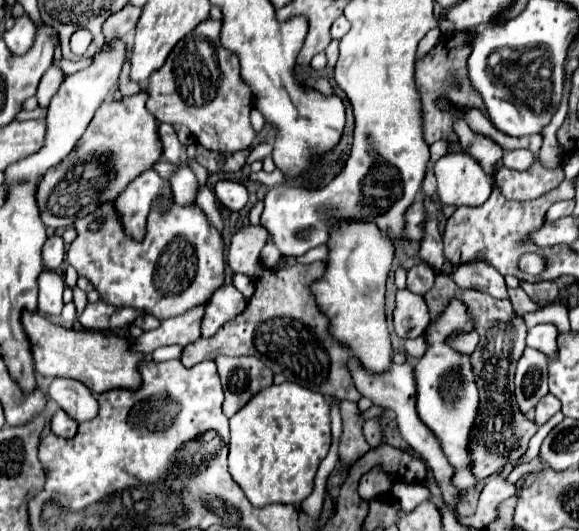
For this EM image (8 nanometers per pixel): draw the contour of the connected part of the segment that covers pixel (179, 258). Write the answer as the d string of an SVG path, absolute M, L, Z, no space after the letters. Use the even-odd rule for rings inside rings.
M172 196L168 214L160 210L160 202L154 202L146 222L146 234L140 242L132 242L120 226L114 202L104 202L92 214L78 218L74 228L76 238L68 246L68 262L80 276L86 276L92 282L106 304L134 308L152 314L158 320L168 320L194 306L206 304L224 284L222 234L208 222L196 202L178 206ZM92 218L104 218L104 226L96 234L88 232L88 222Z

